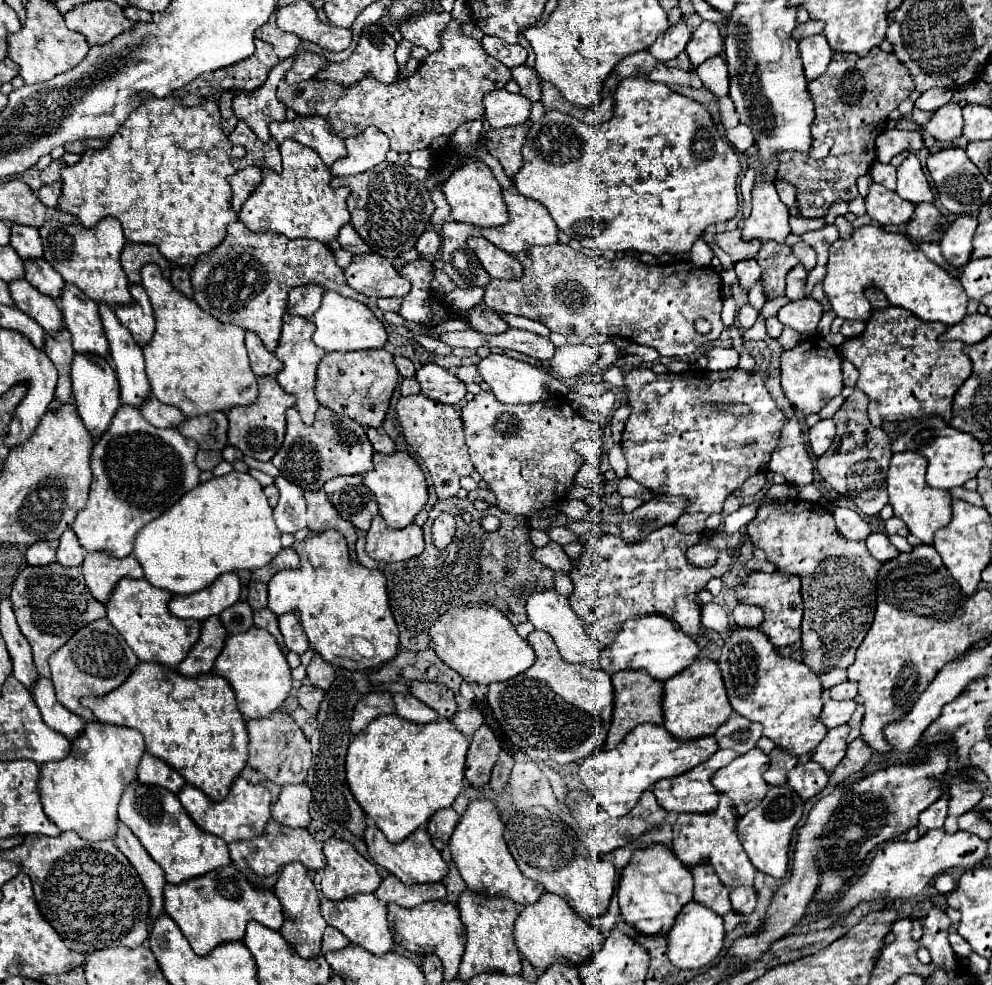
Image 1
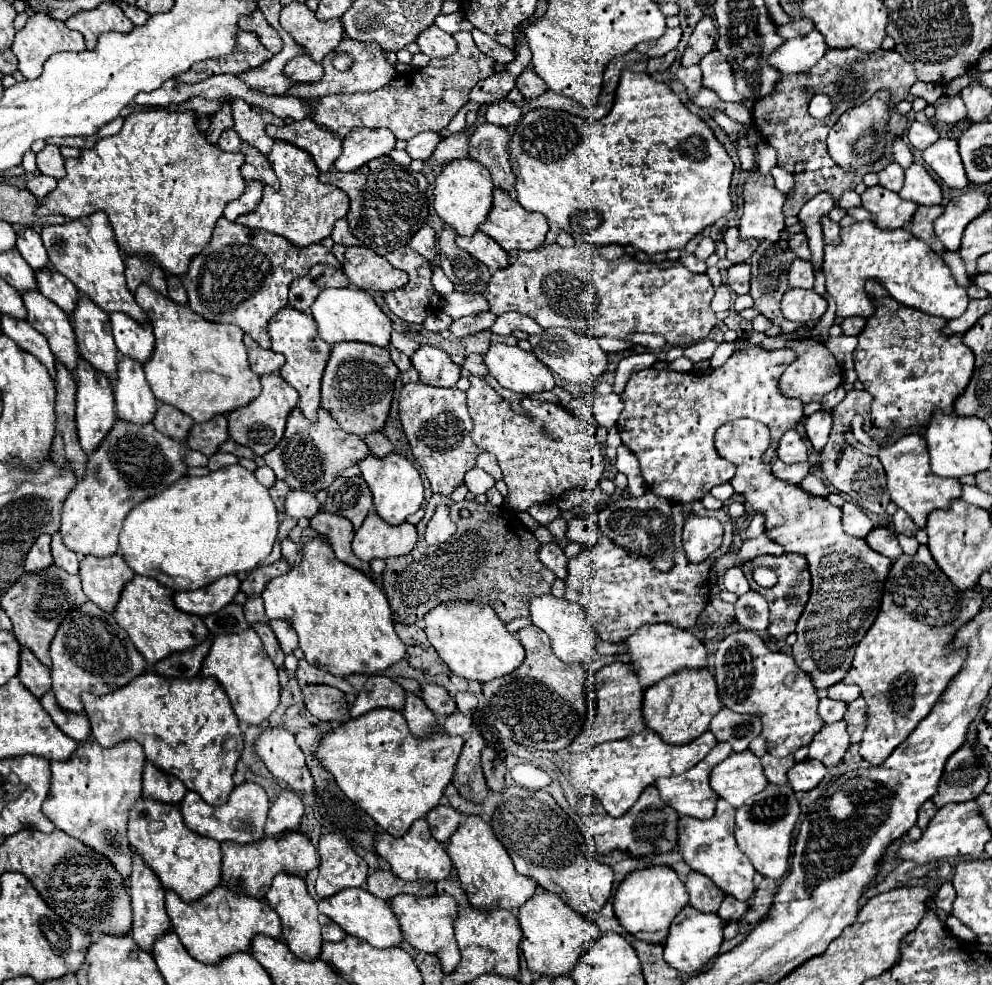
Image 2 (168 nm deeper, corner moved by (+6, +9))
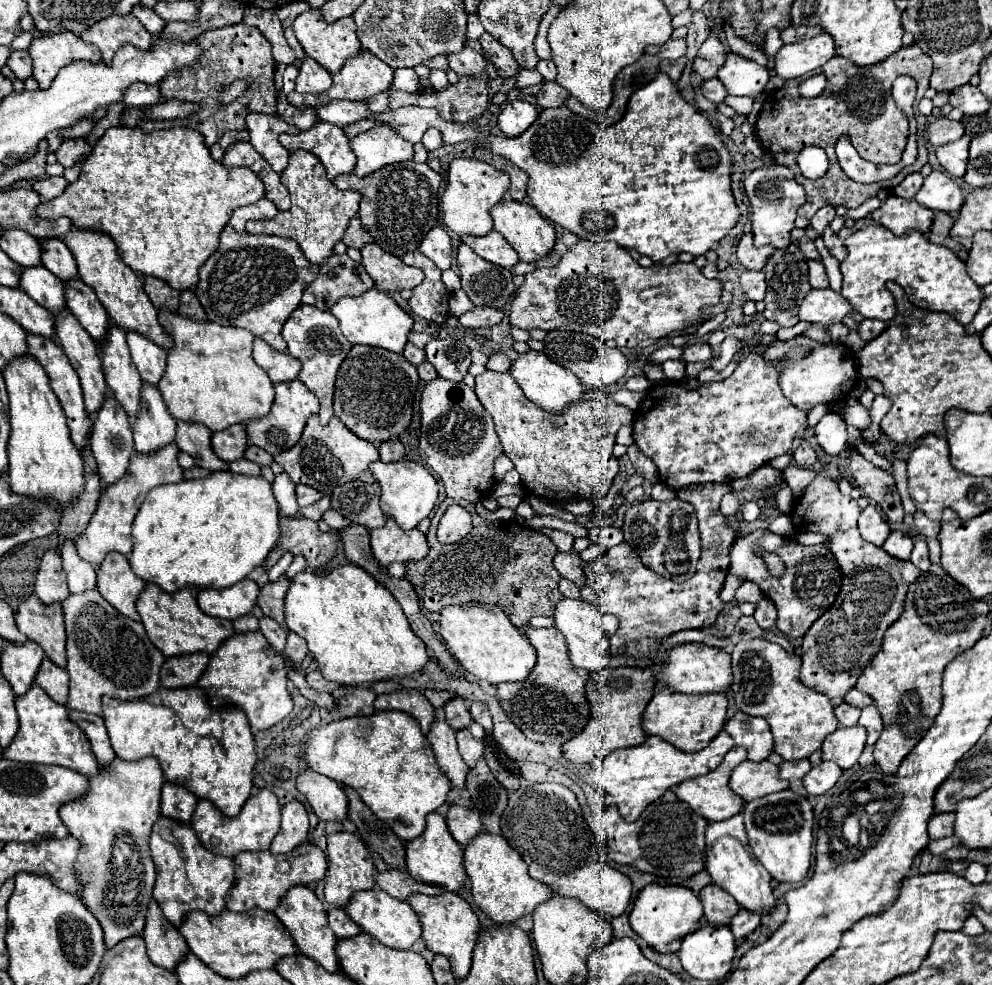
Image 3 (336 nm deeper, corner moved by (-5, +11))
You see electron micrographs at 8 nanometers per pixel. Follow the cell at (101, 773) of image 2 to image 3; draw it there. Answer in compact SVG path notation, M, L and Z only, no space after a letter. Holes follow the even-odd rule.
M114 758L110 766L102 766L98 776L88 778L88 794L76 802L68 802L60 808L60 818L68 832L80 840L80 854L74 864L74 874L80 884L84 906L96 916L104 930L106 948L116 946L120 940L142 936L146 924L146 910L152 900L152 888L156 882L154 862L150 858L148 840L152 826L160 818L160 790L164 786L162 768L156 758L142 758L136 762L124 762Z

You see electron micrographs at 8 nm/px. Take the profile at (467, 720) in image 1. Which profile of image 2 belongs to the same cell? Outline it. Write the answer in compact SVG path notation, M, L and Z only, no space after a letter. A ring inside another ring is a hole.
M455 712L455 714L451 714L451 716L447 716L445 718L445 722L443 722L443 726L445 726L445 730L451 734L451 736L467 736L469 734L469 730L471 730L471 718L467 716L467 714L463 714L463 712Z

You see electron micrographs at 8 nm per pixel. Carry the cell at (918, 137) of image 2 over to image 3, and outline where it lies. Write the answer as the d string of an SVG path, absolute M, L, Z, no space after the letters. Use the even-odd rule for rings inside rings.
M938 118L936 122L932 122L928 126L928 142L932 146L942 146L942 144L948 144L948 142L954 142L958 138L964 136L964 126L962 122L954 122L954 120L948 120L948 118Z

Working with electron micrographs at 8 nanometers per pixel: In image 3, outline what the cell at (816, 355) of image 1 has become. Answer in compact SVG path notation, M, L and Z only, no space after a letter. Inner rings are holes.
M798 336L798 340L786 340L786 342L773 342L765 352L764 358L767 361L776 363L786 356L787 352L794 346L804 346L810 350L810 354L806 358L802 358L800 362L788 362L786 366L782 366L780 376L778 376L778 384L784 392L784 396L800 410L810 412L816 404L828 404L832 402L838 394L840 396L848 396L854 382L856 382L856 362L852 358L852 354L848 352L850 348L844 344L820 344L814 342L806 336Z

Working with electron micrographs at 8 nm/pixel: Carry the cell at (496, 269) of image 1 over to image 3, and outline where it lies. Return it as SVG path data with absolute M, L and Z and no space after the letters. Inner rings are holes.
M494 230L486 236L480 236L480 238L478 236L460 236L460 240L464 244L468 244L480 258L484 258L496 266L512 268L520 262L516 250Z

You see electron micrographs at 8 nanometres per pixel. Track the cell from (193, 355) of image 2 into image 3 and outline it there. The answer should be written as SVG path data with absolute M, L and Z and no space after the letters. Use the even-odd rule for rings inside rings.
M160 310L160 324L172 336L174 346L168 352L168 366L158 384L162 400L172 418L182 422L196 422L208 426L212 432L230 428L232 424L242 424L252 418L262 418L270 412L274 402L274 388L268 374L252 360L254 334L244 328L220 326L216 322L196 322L182 318L178 314Z

